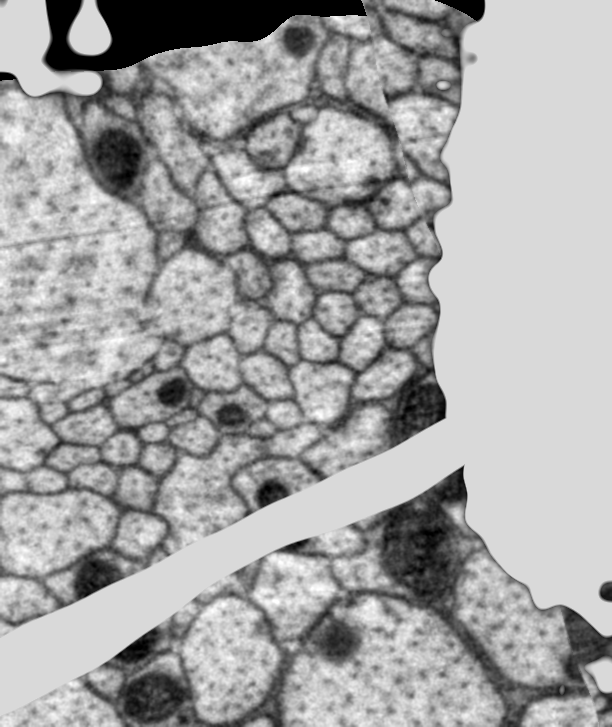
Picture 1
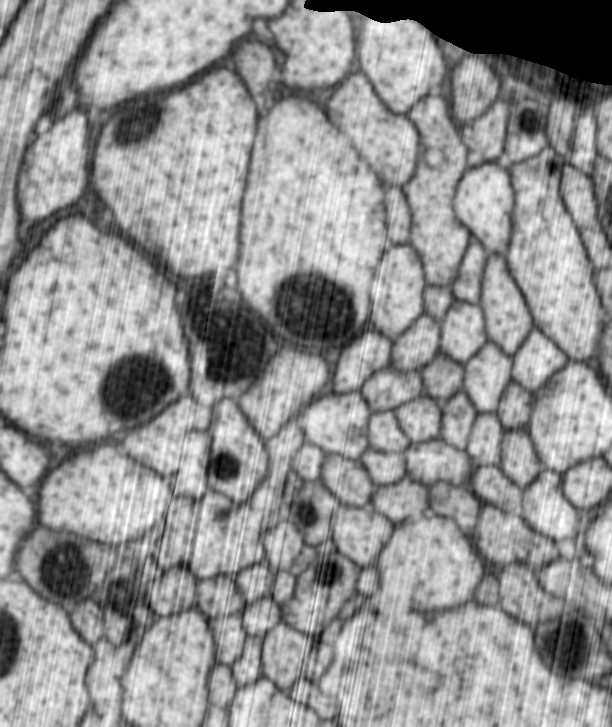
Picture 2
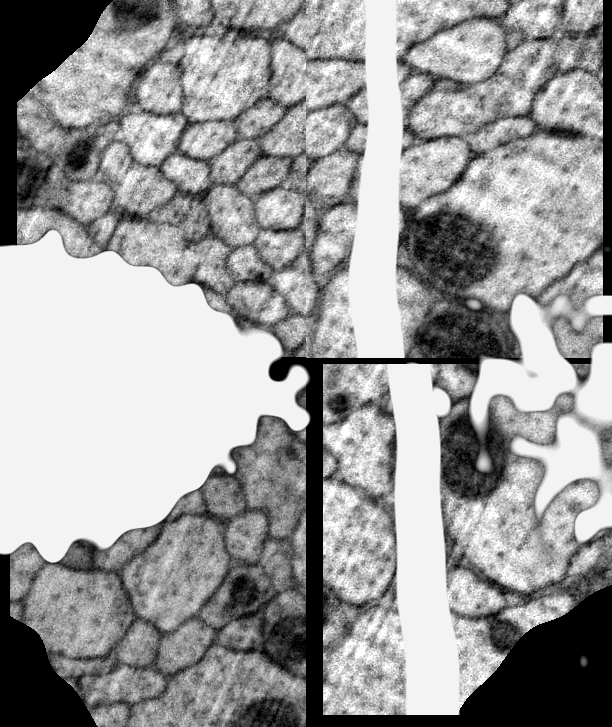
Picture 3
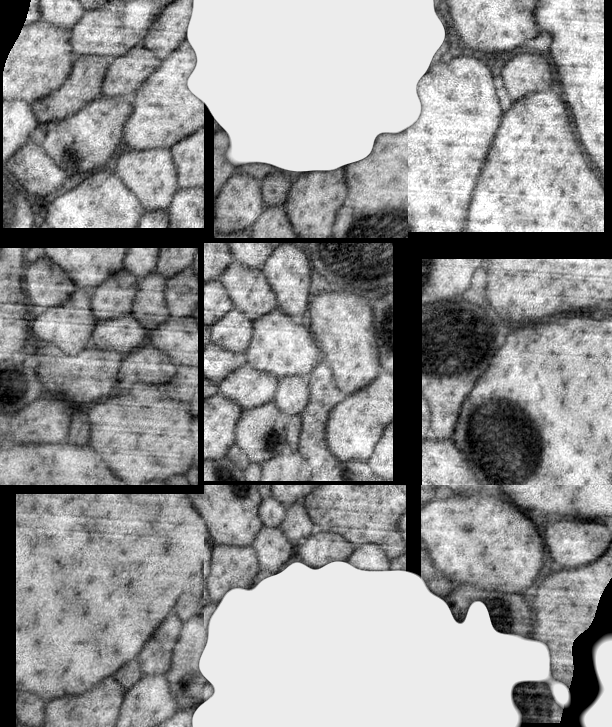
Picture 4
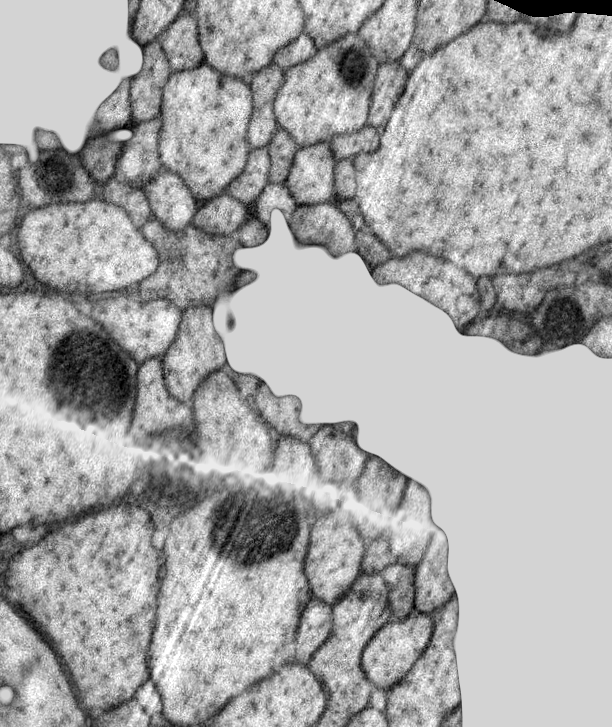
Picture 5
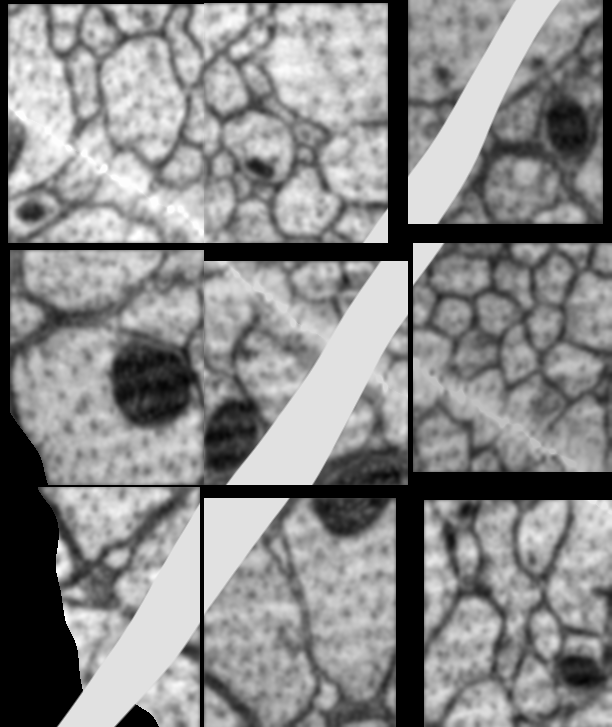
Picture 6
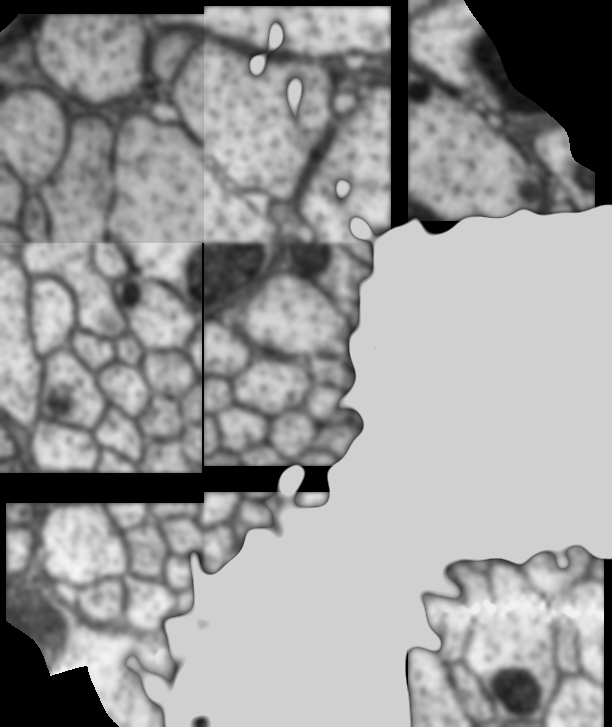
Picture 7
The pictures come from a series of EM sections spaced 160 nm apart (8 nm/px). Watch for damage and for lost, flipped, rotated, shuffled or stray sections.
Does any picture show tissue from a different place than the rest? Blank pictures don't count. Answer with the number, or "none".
none

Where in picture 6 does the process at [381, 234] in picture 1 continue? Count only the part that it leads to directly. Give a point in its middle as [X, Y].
[519, 361]

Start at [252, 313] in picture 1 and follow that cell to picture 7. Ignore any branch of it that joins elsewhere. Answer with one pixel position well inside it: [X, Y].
[253, 520]

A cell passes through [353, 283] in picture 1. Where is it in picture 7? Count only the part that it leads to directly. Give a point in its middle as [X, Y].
[164, 465]

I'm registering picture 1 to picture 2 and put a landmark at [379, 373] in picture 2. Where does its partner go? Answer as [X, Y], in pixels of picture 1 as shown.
[371, 357]

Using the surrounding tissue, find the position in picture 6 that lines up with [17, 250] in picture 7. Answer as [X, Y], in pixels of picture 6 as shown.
[543, 599]

